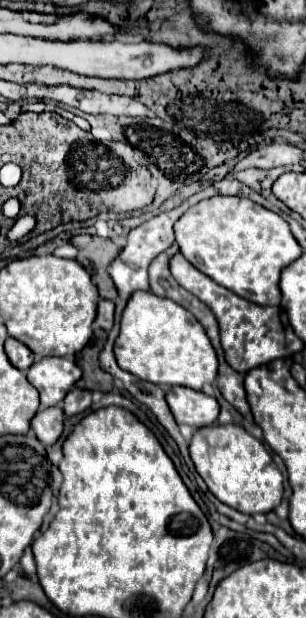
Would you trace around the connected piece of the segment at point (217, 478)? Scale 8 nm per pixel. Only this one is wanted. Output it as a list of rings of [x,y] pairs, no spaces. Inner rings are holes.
[[[213,424],[193,432],[189,454],[195,470],[205,480],[207,488],[227,506],[243,514],[267,514],[275,510],[283,498],[283,476],[271,460],[265,446],[237,424]]]

